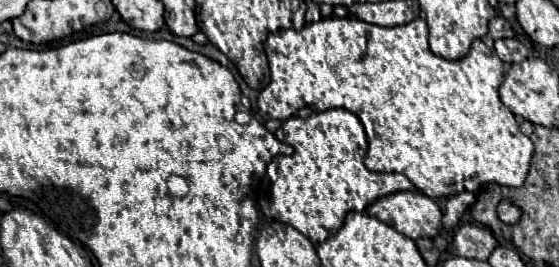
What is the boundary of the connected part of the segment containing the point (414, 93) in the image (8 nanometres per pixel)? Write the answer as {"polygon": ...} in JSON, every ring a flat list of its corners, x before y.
{"polygon":[[325,17,317,23,307,23,301,31,295,29,285,29,285,31,277,31,273,35,269,35,269,39,265,41,265,55,269,59,269,69,271,69,271,81,269,85,259,93,257,97,257,109,259,109,259,117,263,121,271,121,271,119,279,119,285,121,291,115,295,115,297,109,301,109,301,103,307,107,313,107,315,111,327,111,333,107,343,107,351,113,355,113,367,133,369,139,369,151,365,157,365,167,369,171,391,171,391,173,403,173,421,193,425,193,431,199,439,199,439,197,449,197,461,191,479,191,479,187,483,183,497,183,497,185,507,185,507,187,521,187,527,171,529,171,529,163,533,157,533,143,527,135,521,133,513,113,501,103,499,99,499,85,503,83,503,61,495,55,495,51,491,51,481,39,475,39,471,43,471,49,465,57,457,59,457,61,449,61,443,57,437,57,431,53,429,43,427,43,427,23,423,19,413,19,411,23,405,25,397,25,397,27,379,27,379,25,371,25,365,23,357,17]]}

